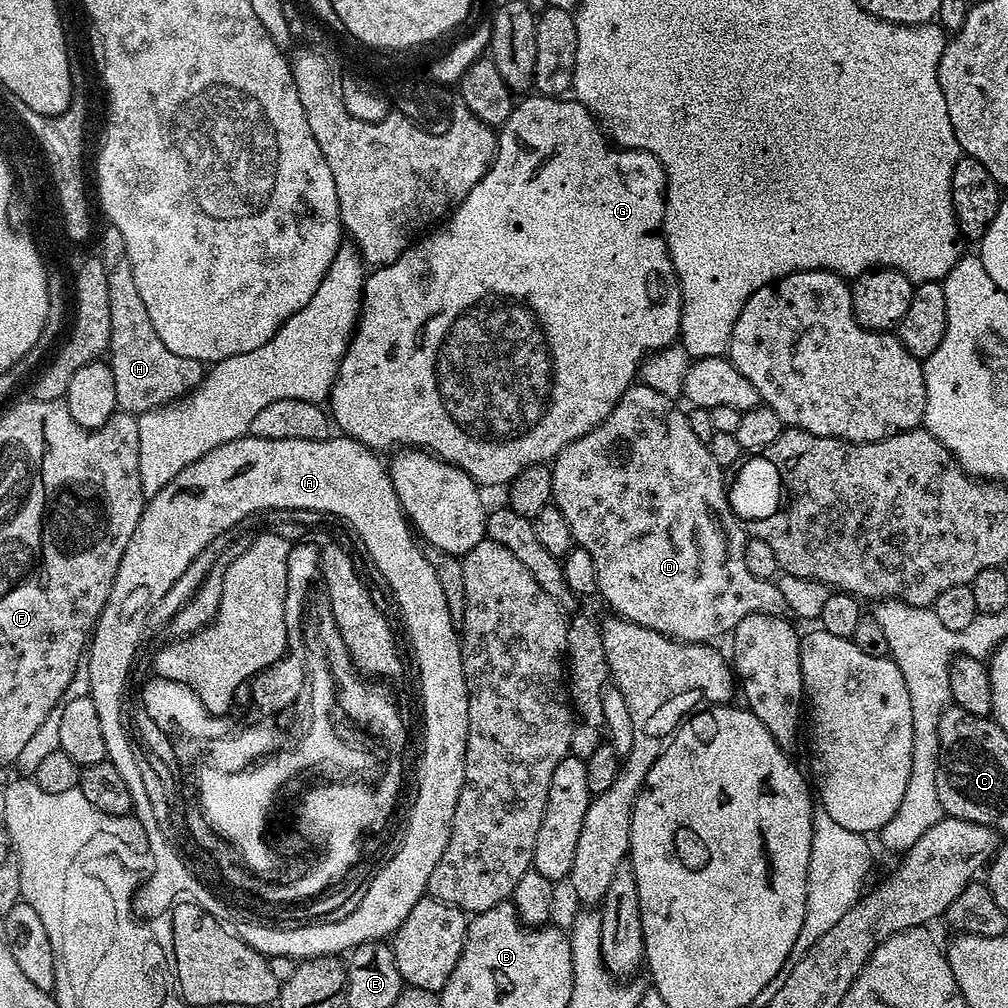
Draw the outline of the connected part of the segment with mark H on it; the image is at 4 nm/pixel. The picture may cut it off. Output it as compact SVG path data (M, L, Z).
M105 227L100 240L98 259L106 266L106 287L110 289L110 342L106 353L106 363L112 367L116 407L122 412L139 414L155 408L165 408L184 399L204 380L206 368L199 360L187 360L174 350L169 350L166 342L158 338L146 305L138 295L138 285L134 283L134 270L130 266L130 254L126 254L126 242L118 229Z

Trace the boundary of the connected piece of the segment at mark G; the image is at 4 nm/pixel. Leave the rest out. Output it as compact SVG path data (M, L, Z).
M528 94L521 100L524 101L513 107L510 118L499 129L492 165L478 186L443 221L444 229L429 231L395 262L379 265L365 275L360 319L340 363L330 397L331 419L343 435L373 450L407 446L431 452L470 474L481 486L507 486L522 470L555 460L567 444L594 430L594 426L611 414L618 398L637 379L646 357L675 345L680 334L680 287L662 231L666 185L664 167L658 158L636 148L613 146L596 117L575 98Z

